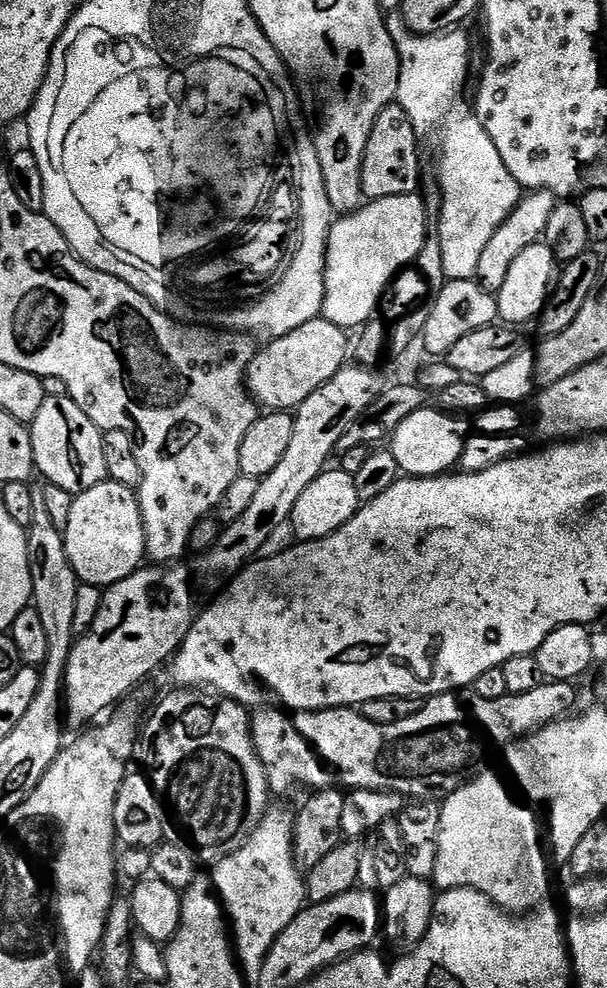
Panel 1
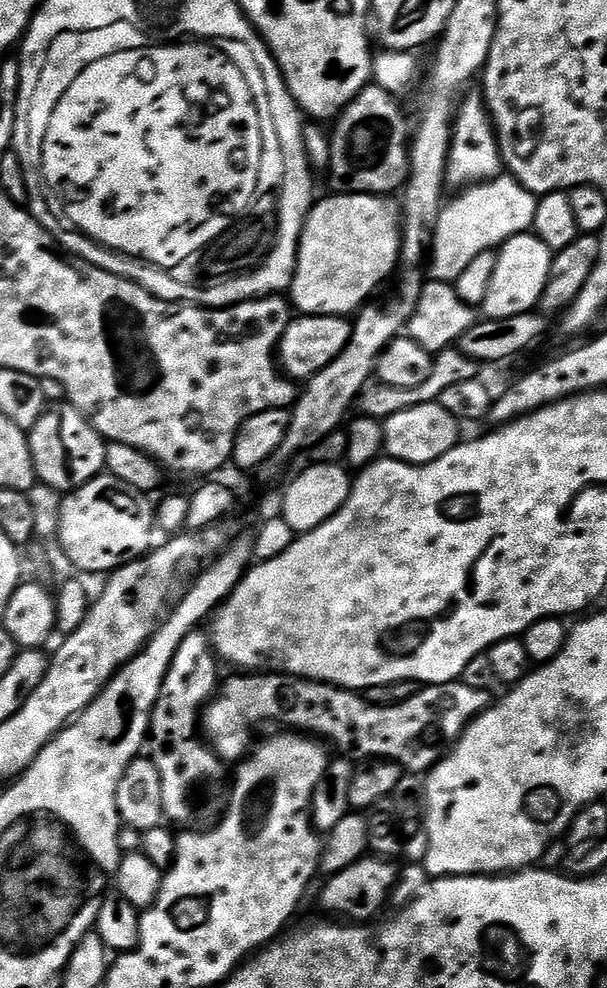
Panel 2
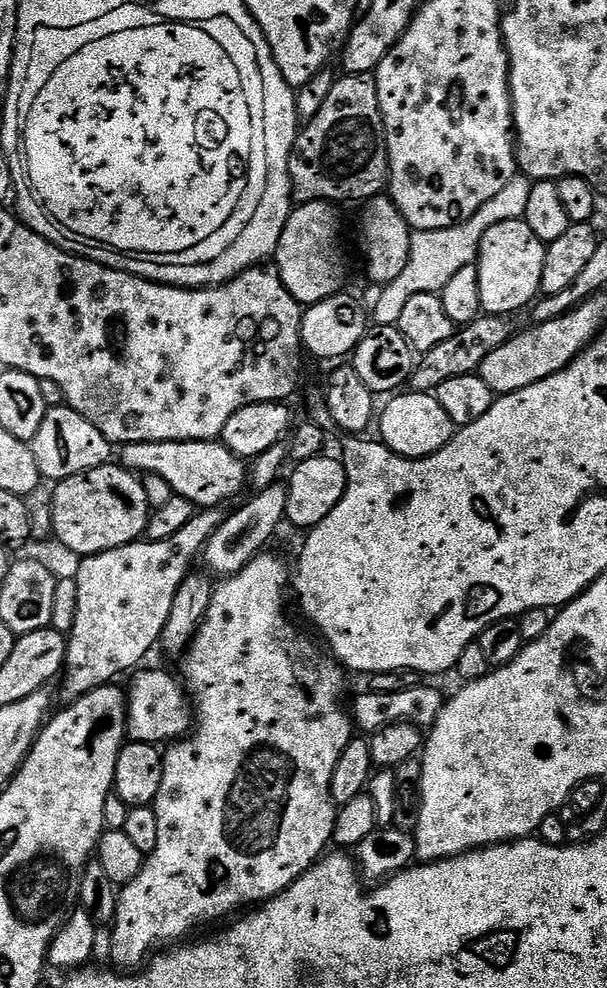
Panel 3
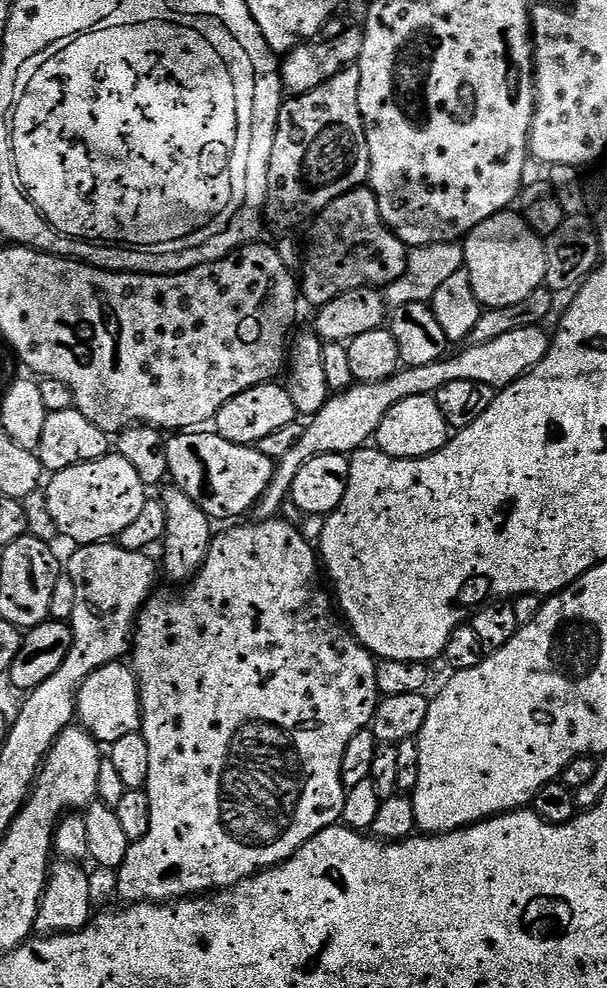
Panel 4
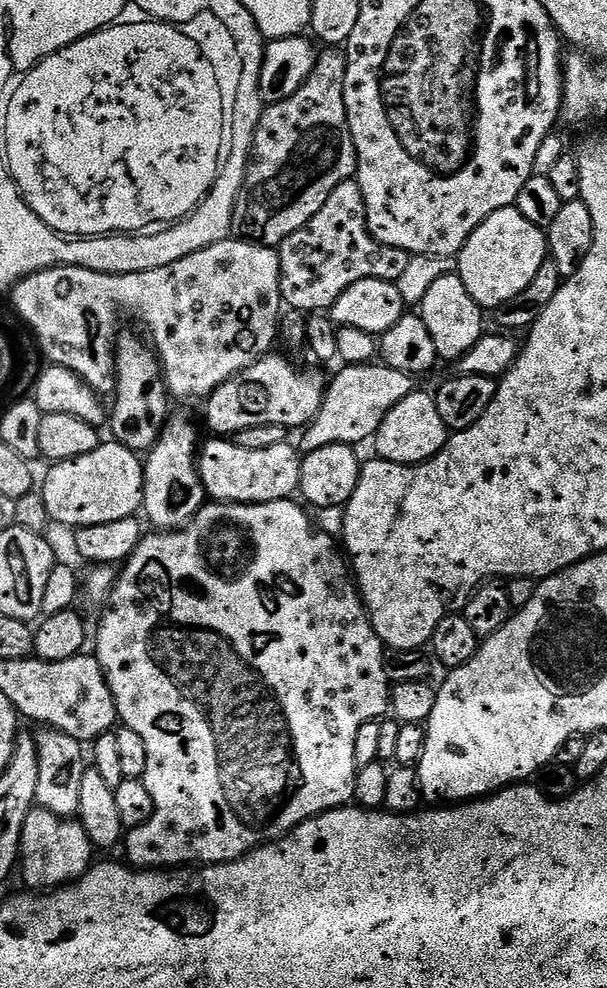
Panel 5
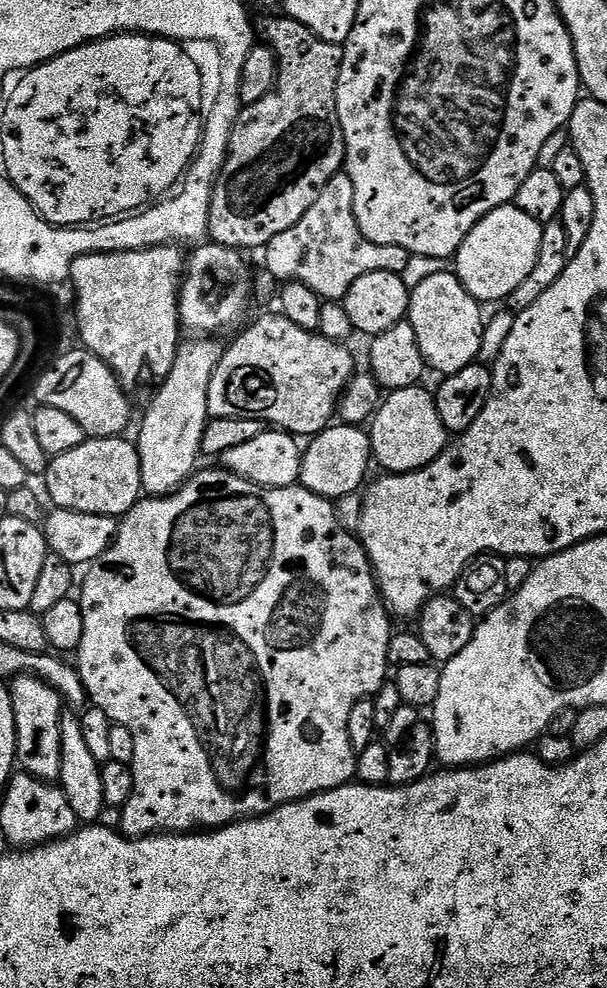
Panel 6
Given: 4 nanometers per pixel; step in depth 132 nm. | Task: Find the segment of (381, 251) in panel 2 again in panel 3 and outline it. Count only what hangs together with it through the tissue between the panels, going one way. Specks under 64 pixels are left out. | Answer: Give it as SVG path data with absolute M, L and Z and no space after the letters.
M305 201L297 205L288 216L279 238L274 266L279 270L283 285L301 306L311 306L326 298L337 295L343 288L342 280L346 276L344 256L340 246L340 220L335 208L329 201Z

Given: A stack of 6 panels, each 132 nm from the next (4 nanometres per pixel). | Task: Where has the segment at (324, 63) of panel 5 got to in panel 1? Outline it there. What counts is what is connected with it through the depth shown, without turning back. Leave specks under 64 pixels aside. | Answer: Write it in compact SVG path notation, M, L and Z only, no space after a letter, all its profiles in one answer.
M390 103L378 114L362 162L362 190L369 201L391 195L410 195L421 187L420 144L416 139L416 128L400 104Z

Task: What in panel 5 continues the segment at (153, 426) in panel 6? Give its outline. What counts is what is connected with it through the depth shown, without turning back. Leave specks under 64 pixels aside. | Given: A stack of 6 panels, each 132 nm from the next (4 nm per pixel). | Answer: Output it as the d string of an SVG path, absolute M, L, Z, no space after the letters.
M169 419L164 425L158 442L146 453L144 465L143 515L148 515L147 523L153 529L174 532L185 528L194 519L196 511L204 507L206 493L196 468L198 459L198 439L196 428L188 420Z

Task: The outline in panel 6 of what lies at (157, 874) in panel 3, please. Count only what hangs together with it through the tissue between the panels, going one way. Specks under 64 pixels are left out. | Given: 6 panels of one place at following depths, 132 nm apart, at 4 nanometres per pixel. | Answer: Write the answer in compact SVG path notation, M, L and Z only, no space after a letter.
M227 470L219 471L197 471L172 495L141 499L120 520L114 542L104 557L87 569L88 577L78 588L82 646L74 654L74 667L80 673L91 707L106 713L113 725L134 734L134 758L130 765L134 790L130 802L119 813L118 825L128 838L217 830L237 821L267 816L284 804L353 783L358 754L350 746L350 710L358 702L374 697L390 676L388 647L394 635L394 620L380 597L364 545L338 522L333 501L315 496L303 486L259 488Z

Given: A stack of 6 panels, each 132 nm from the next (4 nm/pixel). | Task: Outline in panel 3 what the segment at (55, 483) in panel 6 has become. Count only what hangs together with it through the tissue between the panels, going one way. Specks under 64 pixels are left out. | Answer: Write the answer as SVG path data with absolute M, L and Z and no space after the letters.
M116 462L61 480L54 488L52 531L57 541L60 539L80 558L141 539L147 533L149 515L141 477Z

